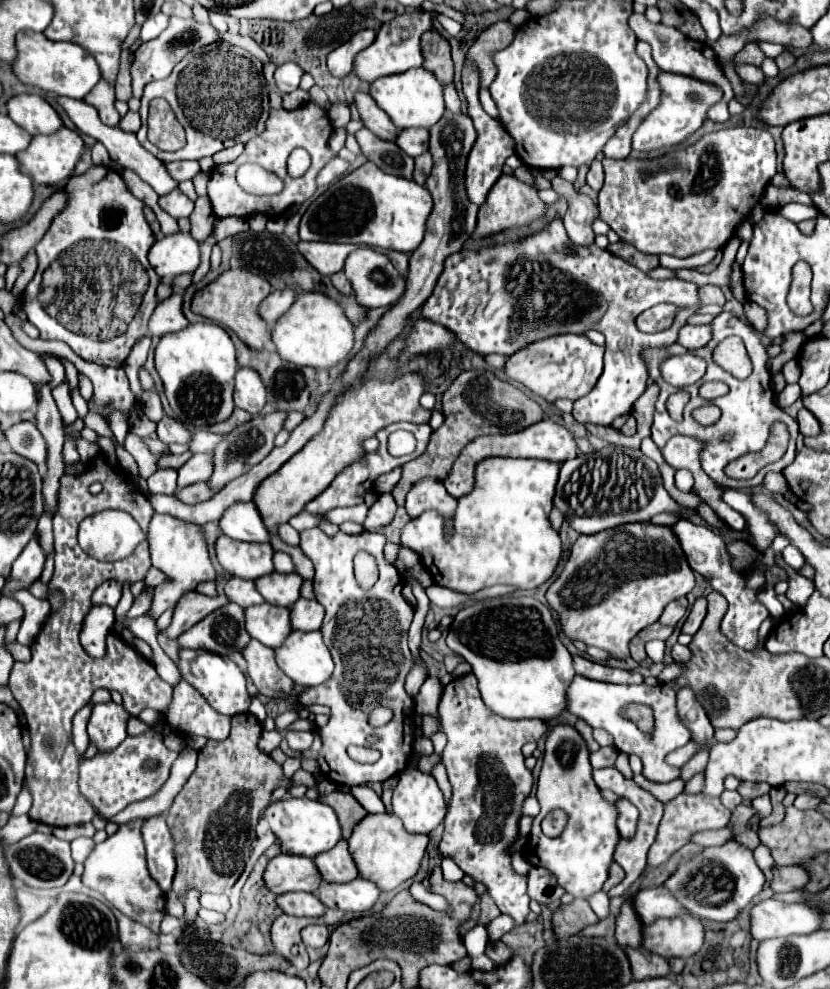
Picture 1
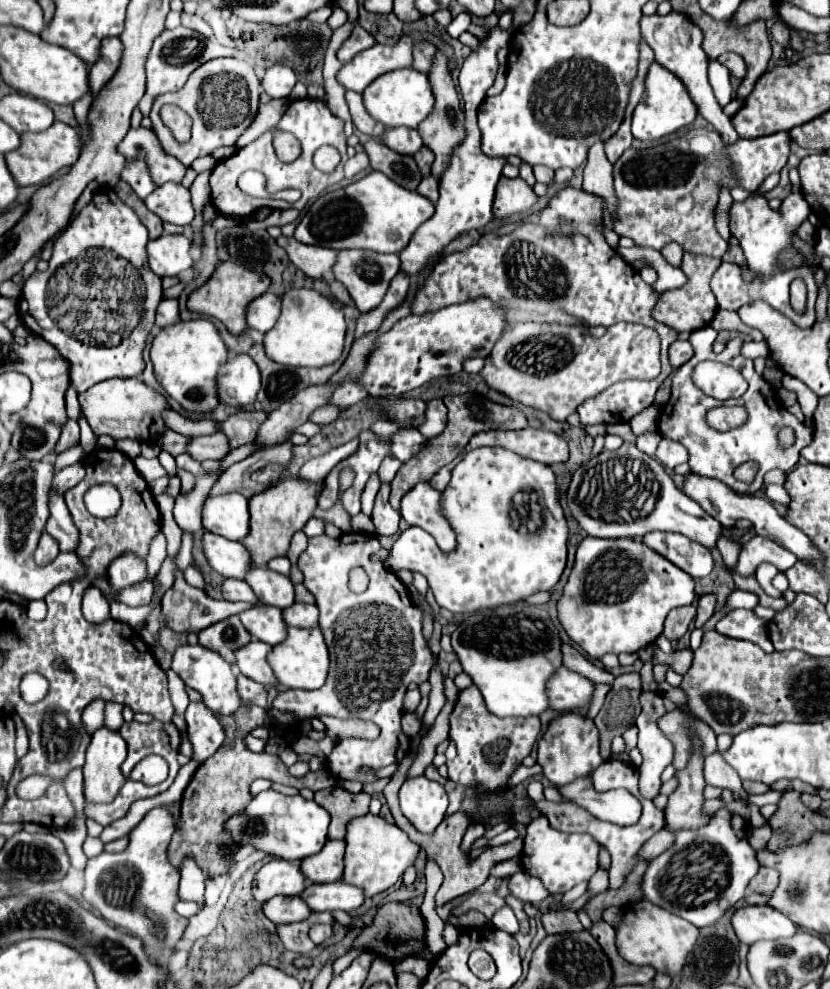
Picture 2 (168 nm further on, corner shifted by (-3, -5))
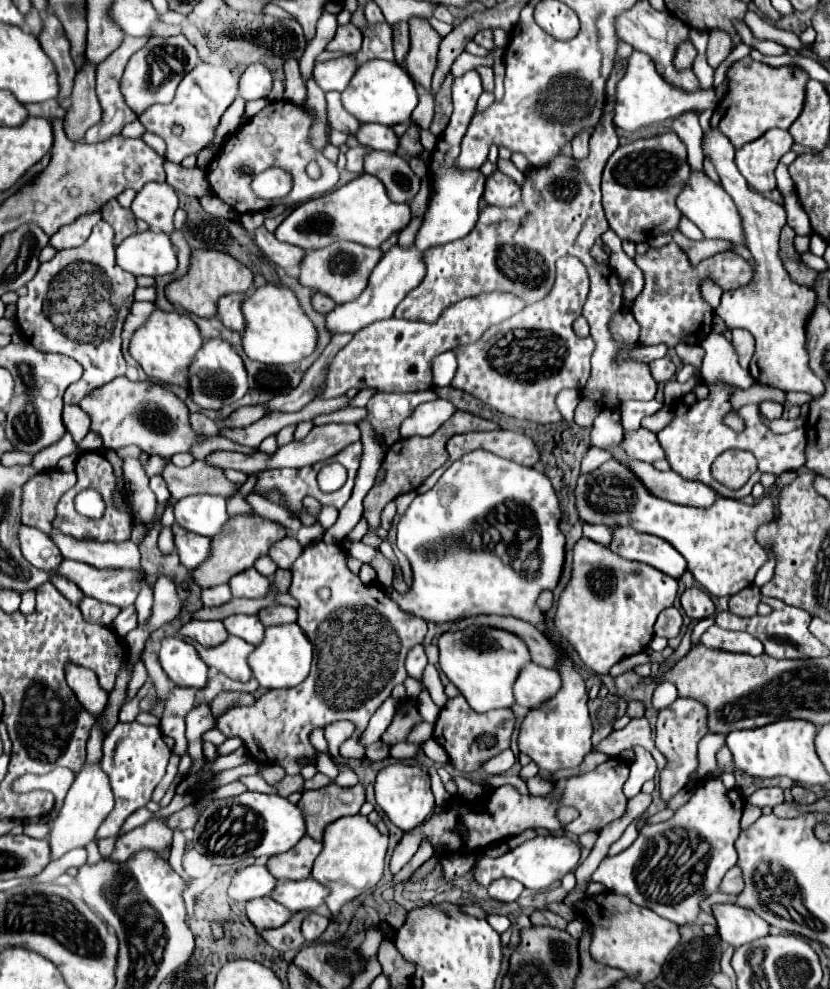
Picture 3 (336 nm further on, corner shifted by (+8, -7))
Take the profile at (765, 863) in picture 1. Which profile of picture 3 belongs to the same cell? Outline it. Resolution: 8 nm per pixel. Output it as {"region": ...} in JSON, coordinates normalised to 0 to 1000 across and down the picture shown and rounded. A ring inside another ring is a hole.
{"region":[[[899,815],[899,817],[896,817],[896,823],[894,823],[894,837],[904,837],[904,835],[911,831],[911,827],[916,827],[916,825],[918,825],[916,817]]]}

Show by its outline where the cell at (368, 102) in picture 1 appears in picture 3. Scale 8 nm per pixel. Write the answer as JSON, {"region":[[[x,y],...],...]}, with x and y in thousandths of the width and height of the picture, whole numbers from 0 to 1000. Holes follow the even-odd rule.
{"region":[[[395,93],[393,103],[395,103],[395,123],[400,125],[400,129],[412,131],[417,135],[429,135],[434,129],[434,123],[422,113],[414,111],[410,103],[410,93]]]}

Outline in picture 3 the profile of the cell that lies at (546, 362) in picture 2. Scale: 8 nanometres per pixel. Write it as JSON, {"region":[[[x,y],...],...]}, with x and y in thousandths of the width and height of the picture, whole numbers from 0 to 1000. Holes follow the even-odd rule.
{"region":[[[689,259],[675,261],[670,265],[670,287],[655,303],[593,330],[576,346],[547,354],[552,376],[545,390],[573,400],[605,419],[648,429],[675,427],[677,419],[670,413],[672,396],[680,392],[699,394],[711,380],[711,360],[718,348],[713,342],[694,340],[689,332],[706,305],[706,297],[708,275],[704,267]]]}

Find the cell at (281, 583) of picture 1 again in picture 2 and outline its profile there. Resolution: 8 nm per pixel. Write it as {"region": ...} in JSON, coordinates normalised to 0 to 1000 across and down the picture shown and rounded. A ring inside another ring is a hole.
{"region":[[[322,572],[302,574],[295,580],[295,588],[307,597],[307,603],[314,611],[334,613],[341,617],[355,609],[355,599],[348,582],[329,578]]]}

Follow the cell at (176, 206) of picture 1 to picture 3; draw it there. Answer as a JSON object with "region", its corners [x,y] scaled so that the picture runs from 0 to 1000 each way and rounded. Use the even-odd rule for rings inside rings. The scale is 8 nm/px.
{"region":[[[200,184],[176,186],[159,204],[159,214],[166,222],[181,226],[188,235],[210,235],[210,214],[214,212],[217,204],[210,190]]]}

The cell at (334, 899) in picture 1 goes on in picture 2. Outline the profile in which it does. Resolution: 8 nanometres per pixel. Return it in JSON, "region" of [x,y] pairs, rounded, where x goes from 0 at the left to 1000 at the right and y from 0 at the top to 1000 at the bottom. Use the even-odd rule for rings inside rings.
{"region":[[[413,890],[399,894],[372,894],[365,904],[360,904],[367,914],[380,922],[392,920],[416,920],[423,922],[437,914],[437,900],[416,894]]]}

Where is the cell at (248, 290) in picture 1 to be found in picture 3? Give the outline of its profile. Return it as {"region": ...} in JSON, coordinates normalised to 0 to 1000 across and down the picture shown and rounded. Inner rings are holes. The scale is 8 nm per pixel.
{"region":[[[234,253],[227,277],[200,289],[200,301],[210,309],[222,311],[229,317],[236,317],[243,322],[258,322],[265,299],[272,299],[275,295],[296,295],[299,291],[304,291],[304,285],[306,285],[304,275],[294,267],[289,267],[284,261],[270,255],[258,255],[258,253]]]}

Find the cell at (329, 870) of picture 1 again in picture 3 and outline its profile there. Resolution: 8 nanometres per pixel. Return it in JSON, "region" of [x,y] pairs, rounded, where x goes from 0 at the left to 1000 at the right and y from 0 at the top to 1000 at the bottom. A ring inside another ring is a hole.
{"region":[[[366,845],[349,861],[328,866],[320,876],[333,890],[369,890],[376,886],[376,874],[386,859],[388,851]]]}

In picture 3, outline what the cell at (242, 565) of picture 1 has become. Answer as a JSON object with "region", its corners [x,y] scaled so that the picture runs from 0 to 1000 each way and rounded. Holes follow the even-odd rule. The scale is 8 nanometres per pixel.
{"region":[[[210,530],[210,546],[212,546],[214,560],[217,560],[217,568],[229,576],[239,574],[255,558],[255,546],[253,544],[236,542],[234,538],[217,534],[214,530]]]}

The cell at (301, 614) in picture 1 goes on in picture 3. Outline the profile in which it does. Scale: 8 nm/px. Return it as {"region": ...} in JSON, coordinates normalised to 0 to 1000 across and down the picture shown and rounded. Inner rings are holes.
{"region":[[[323,613],[311,619],[318,633],[337,633],[337,631],[352,631],[359,627],[359,619],[352,613]]]}

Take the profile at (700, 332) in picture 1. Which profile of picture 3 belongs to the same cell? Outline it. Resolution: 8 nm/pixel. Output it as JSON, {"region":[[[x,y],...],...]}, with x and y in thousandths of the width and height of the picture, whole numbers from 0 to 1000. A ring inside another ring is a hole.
{"region":[[[800,360],[800,362],[783,366],[783,376],[790,386],[805,386],[814,378],[814,370],[810,368],[810,364],[805,360]]]}

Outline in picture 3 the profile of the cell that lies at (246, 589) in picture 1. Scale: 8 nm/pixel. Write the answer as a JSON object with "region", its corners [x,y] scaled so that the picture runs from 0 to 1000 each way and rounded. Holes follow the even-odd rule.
{"region":[[[265,590],[265,593],[255,593],[255,595],[243,597],[243,611],[246,613],[265,613],[265,611],[272,611],[275,607],[280,607],[280,599],[277,599],[275,590]]]}

